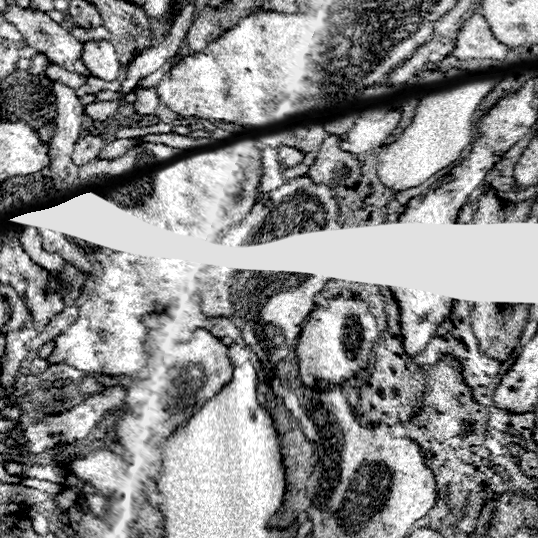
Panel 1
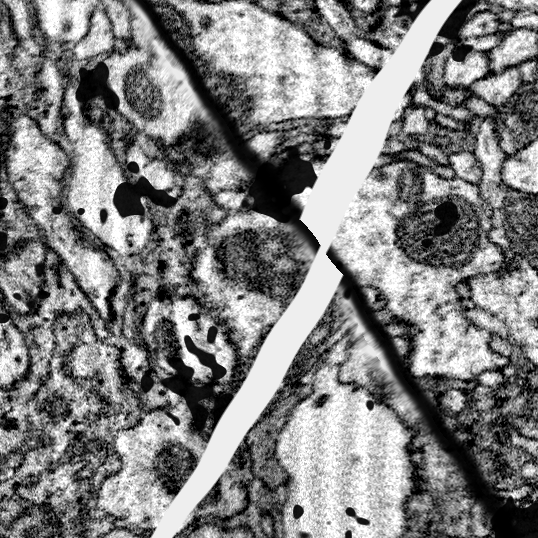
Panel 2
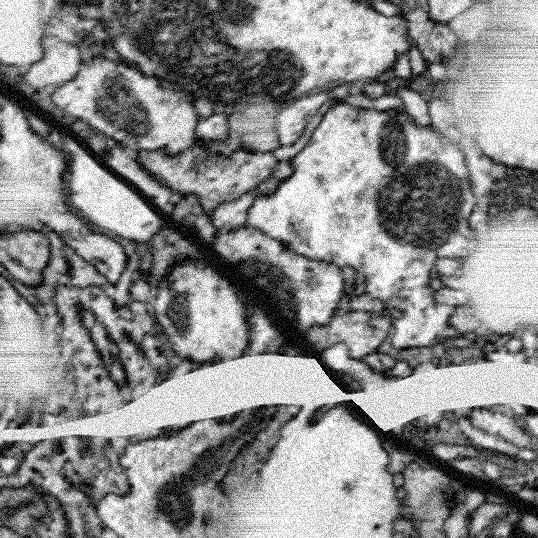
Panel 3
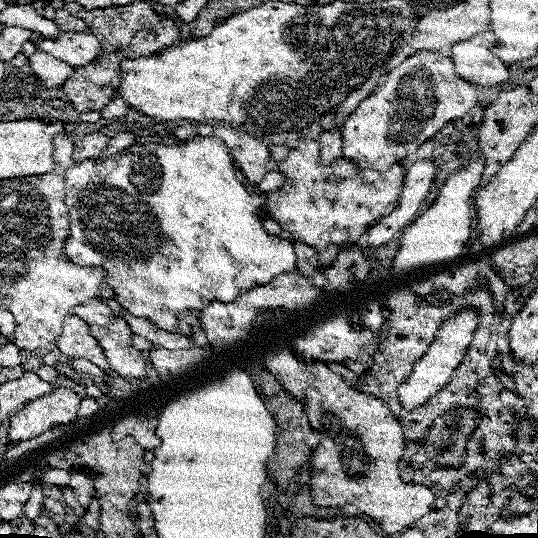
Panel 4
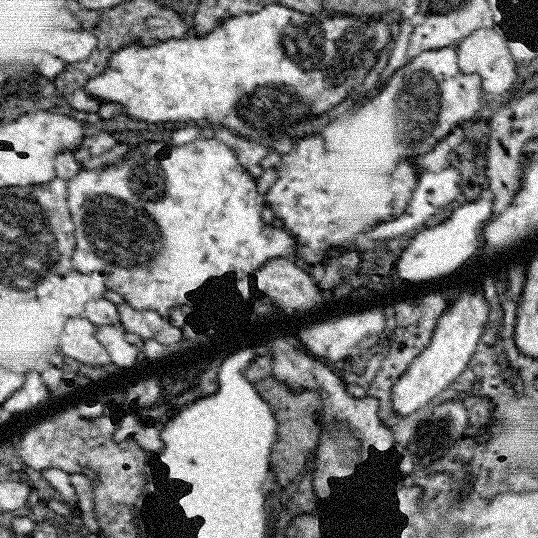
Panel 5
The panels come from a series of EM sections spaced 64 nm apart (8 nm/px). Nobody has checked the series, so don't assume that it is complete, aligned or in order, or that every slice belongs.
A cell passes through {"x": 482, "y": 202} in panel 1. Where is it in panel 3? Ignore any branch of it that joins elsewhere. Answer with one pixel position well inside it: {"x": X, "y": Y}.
{"x": 23, "y": 253}

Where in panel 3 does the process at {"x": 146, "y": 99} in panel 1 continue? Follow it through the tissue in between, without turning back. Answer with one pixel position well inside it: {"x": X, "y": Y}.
{"x": 402, "y": 66}

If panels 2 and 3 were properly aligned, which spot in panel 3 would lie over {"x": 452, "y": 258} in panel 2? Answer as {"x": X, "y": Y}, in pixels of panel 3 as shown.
{"x": 431, "y": 238}

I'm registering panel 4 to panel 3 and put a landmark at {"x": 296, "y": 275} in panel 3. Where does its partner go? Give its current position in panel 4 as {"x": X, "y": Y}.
{"x": 247, "y": 318}

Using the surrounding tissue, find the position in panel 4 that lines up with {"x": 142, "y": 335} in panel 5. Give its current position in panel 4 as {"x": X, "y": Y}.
{"x": 143, "y": 339}

